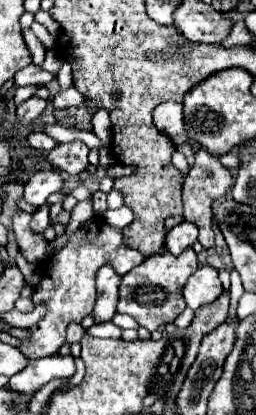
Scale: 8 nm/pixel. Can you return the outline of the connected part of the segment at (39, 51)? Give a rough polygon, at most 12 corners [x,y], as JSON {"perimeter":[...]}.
{"perimeter":[[24,30],[24,40],[32,54],[32,64],[40,68],[46,56],[46,46]]}

